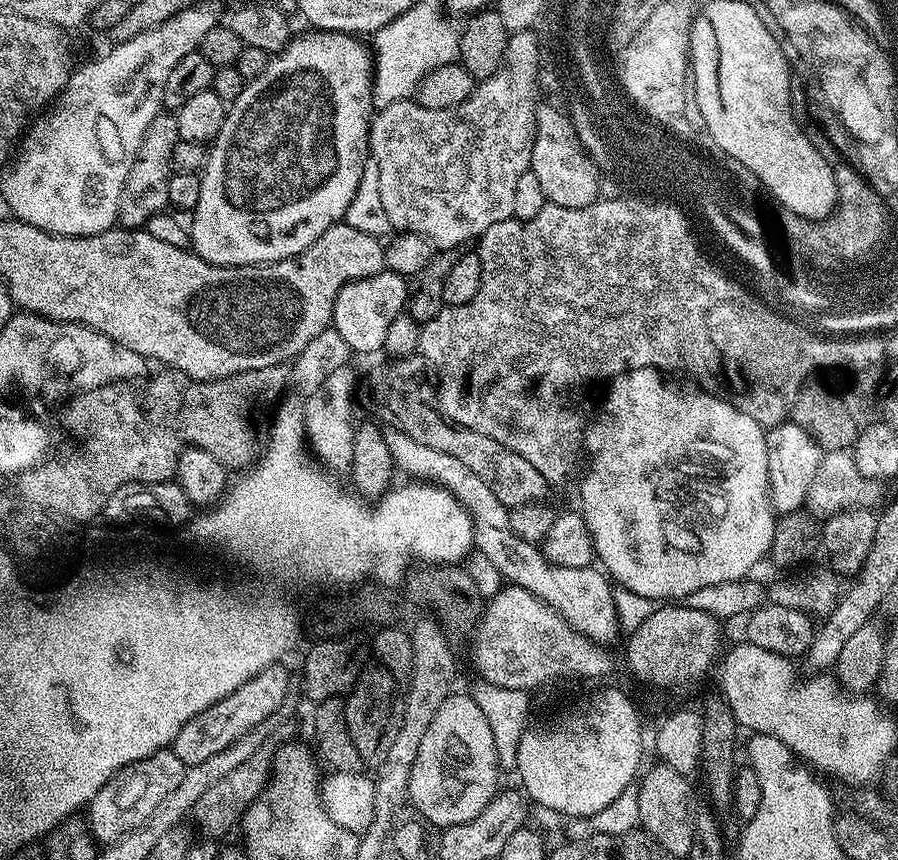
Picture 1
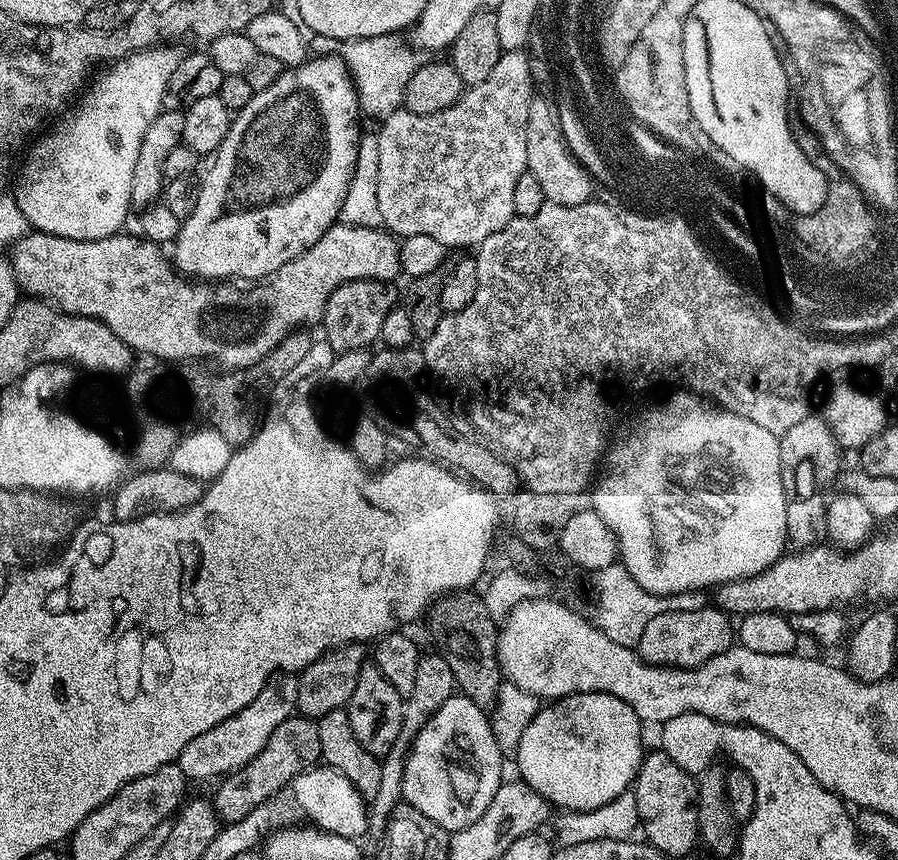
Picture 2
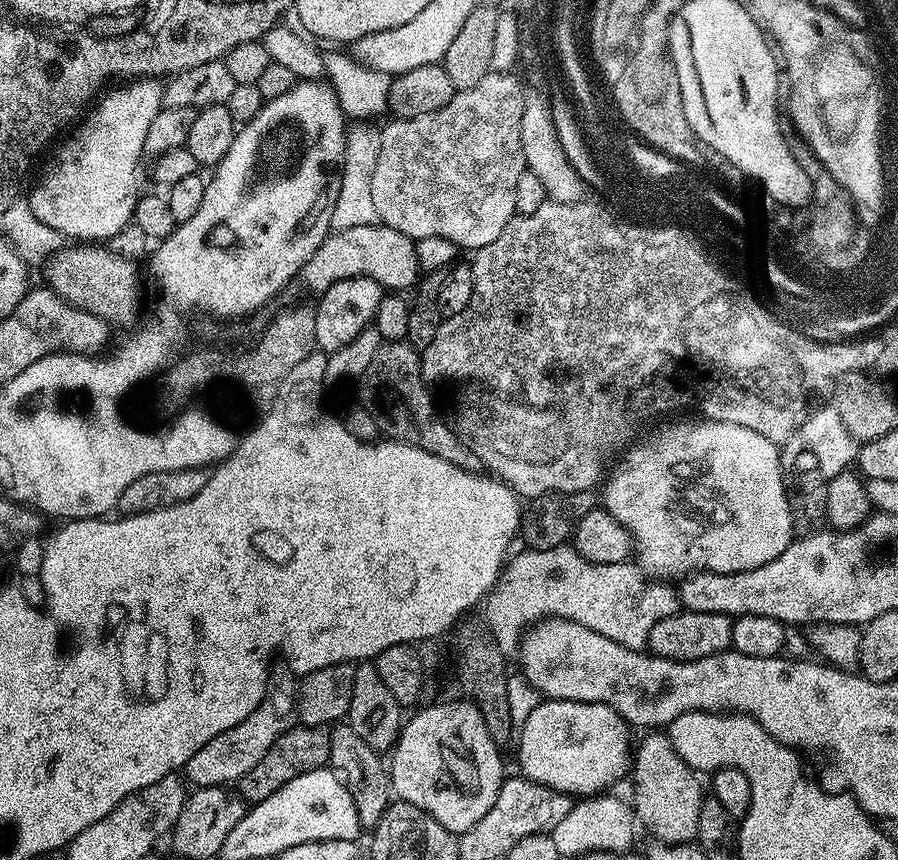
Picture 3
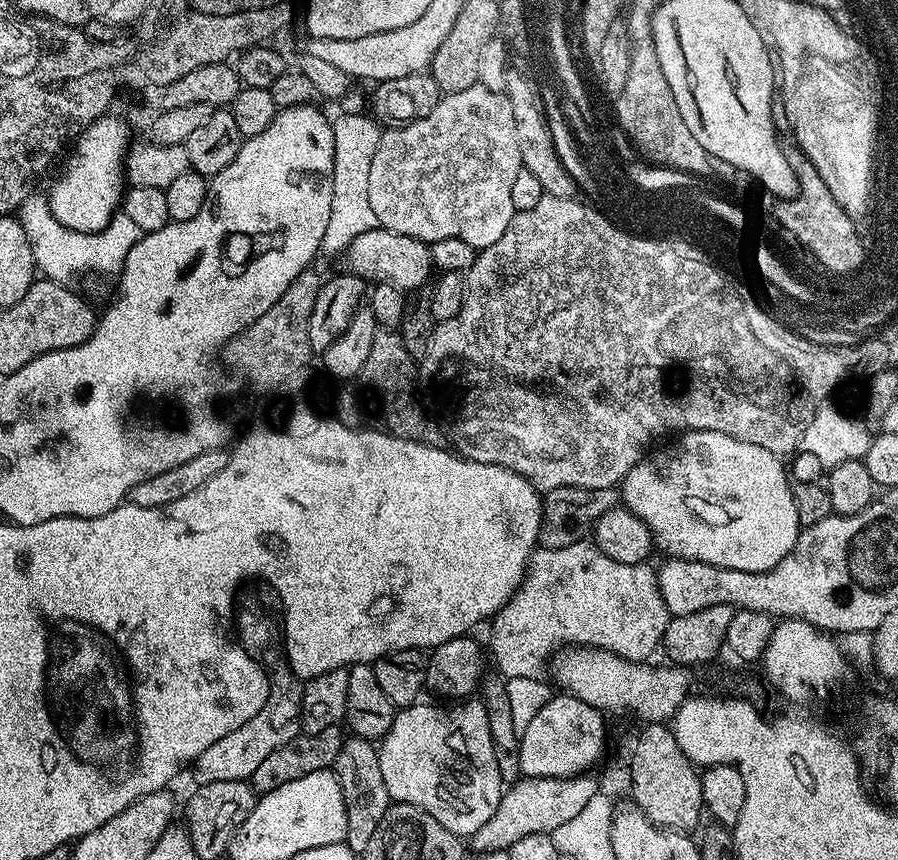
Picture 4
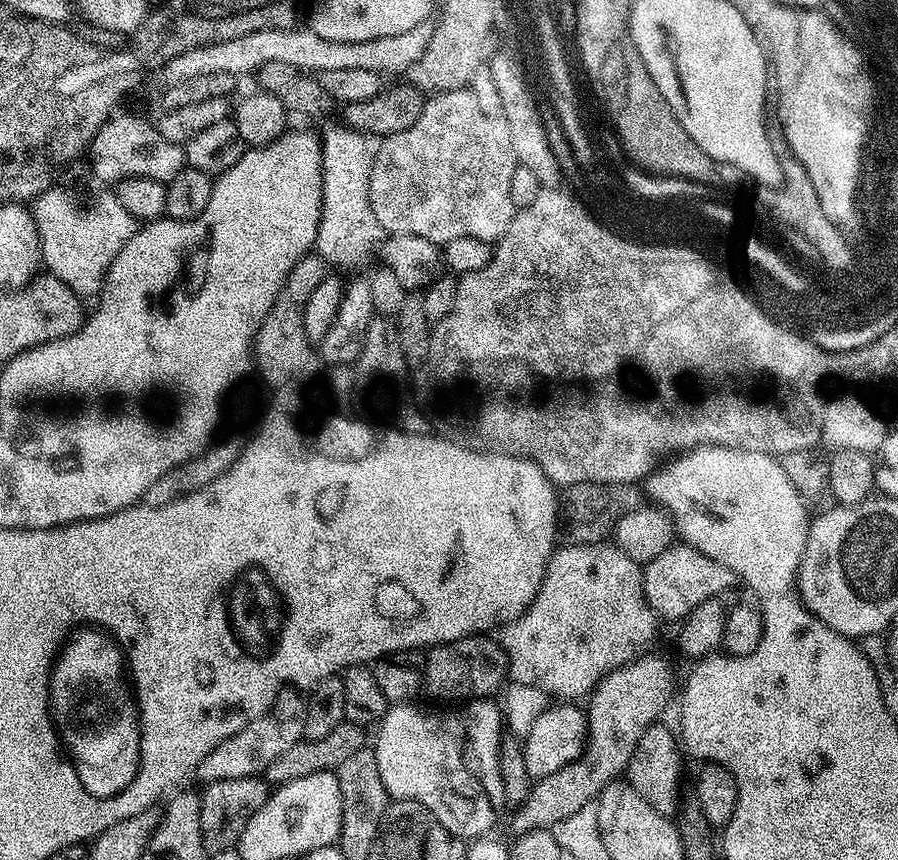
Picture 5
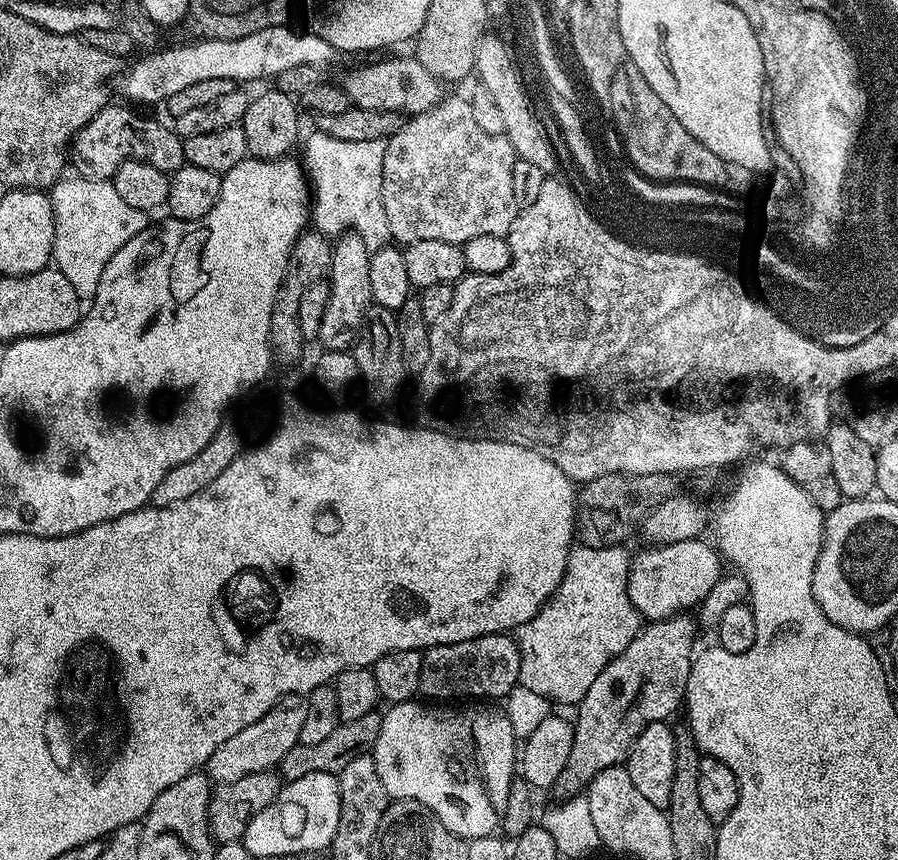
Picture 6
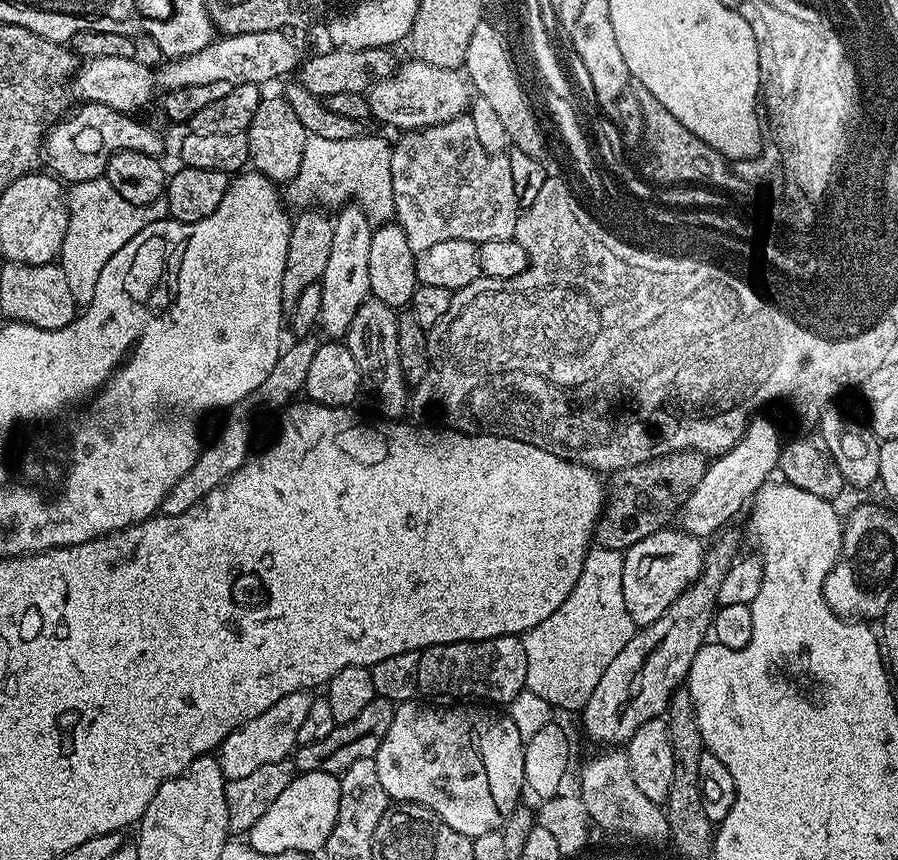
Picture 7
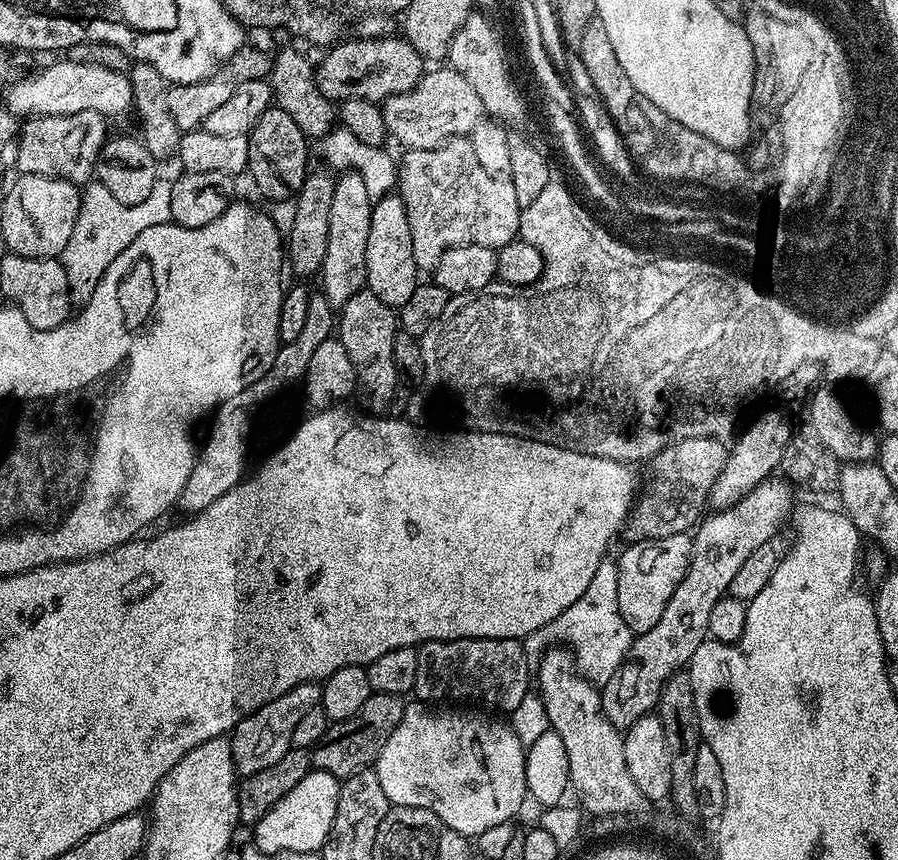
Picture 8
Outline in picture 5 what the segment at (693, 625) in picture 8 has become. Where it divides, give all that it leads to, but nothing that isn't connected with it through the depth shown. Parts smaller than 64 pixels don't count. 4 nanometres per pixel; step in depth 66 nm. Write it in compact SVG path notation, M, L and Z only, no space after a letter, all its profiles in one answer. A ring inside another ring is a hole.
M641 654L629 664L612 669L596 683L586 700L588 742L584 752L572 764L562 766L562 770L549 776L539 777L533 783L526 802L511 813L513 833L539 828L551 830L556 823L595 801L607 784L619 781L627 773L638 738L663 717L660 715L664 707L674 700L672 668L667 658L648 655Z

